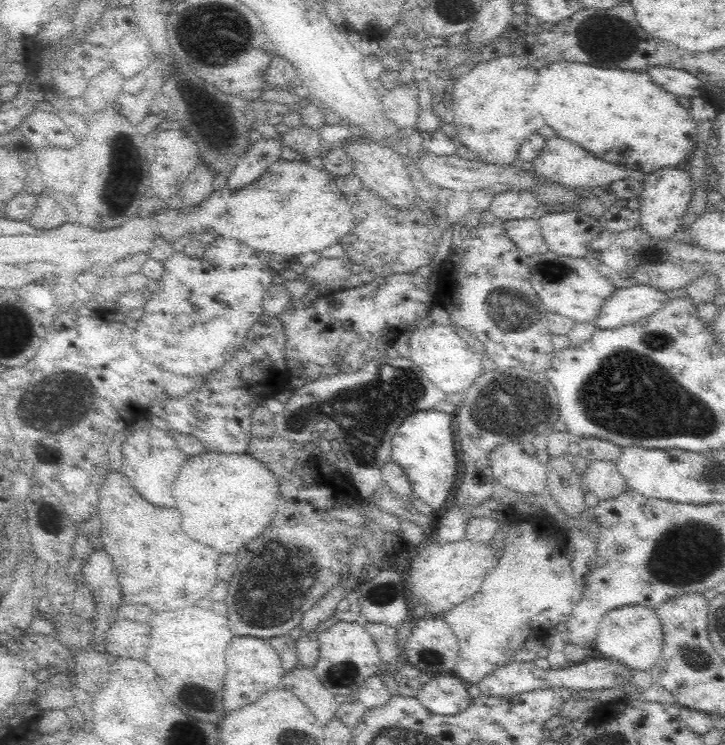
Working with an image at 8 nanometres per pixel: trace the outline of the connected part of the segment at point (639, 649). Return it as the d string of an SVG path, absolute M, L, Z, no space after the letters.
M626 604L626 606L614 608L602 617L592 652L596 656L627 664L629 668L633 668L644 676L652 664L658 660L663 638L663 626L656 614L655 607Z

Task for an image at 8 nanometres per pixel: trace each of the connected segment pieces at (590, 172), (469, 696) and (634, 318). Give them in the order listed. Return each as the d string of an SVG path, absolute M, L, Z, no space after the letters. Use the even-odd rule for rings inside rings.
M545 138L541 152L534 158L529 168L546 181L575 189L604 187L626 179L633 173L625 167L614 166L614 163L602 162L579 144L570 142L570 140L562 140L562 138L550 138L550 140Z
M451 673L422 679L414 686L414 694L432 714L452 716L471 705L476 691Z
M652 285L618 288L600 308L599 314L583 331L609 330L640 321L664 306L670 292L661 292Z

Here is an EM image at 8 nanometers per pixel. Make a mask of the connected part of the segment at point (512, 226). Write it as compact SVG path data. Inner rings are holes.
M537 217L509 220L505 223L505 229L515 246L529 257L547 251Z

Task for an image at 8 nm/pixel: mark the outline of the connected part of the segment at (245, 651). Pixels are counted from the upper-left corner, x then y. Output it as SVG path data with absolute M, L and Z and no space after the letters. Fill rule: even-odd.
M236 636L228 644L226 664L228 664L228 674L224 678L224 710L226 710L226 714L242 708L246 704L256 702L264 692L278 688L286 673L282 668L282 661L280 661L276 649L269 641L252 638L252 636Z

